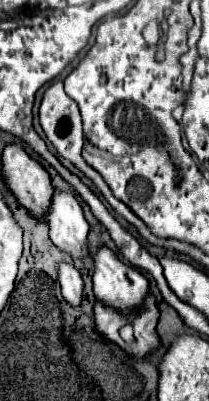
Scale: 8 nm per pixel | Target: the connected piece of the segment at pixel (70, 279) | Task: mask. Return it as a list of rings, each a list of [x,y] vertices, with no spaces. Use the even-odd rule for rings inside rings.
[[[61,263],[59,265],[59,283],[61,293],[65,301],[73,307],[81,307],[83,303],[83,279],[79,271],[73,267],[73,263]]]

